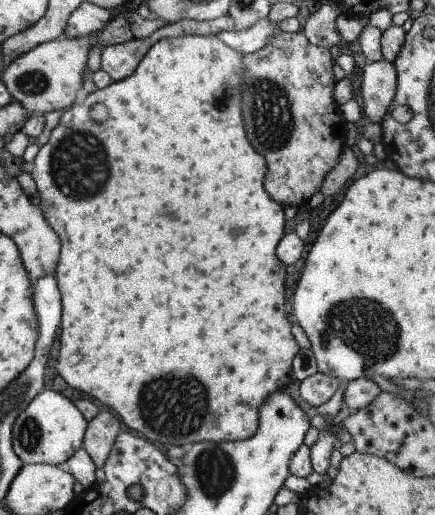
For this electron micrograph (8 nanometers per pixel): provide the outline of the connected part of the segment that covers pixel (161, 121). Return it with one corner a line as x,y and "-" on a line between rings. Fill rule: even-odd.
182,35
181,37
167,37
160,39
155,42
145,54
145,57
138,63
137,69
128,78
122,79
109,84
103,89
97,89
93,93
86,96
85,101
82,104
72,104
67,107
58,125
51,130
50,136
47,142
40,146
36,156
34,157
33,163
29,166
30,174
34,184
37,188
38,204
37,207
41,210
45,221
48,226
54,230
54,234
58,236
60,240
60,258
58,258
58,266
54,271
53,277
55,278
56,284
58,284
58,292
60,292
60,302
62,302
62,318
59,322
60,334
59,334
59,348
58,357
56,358
55,369
60,375
60,378
74,390
90,396
92,400
100,402
102,406
114,410
114,414
118,414
118,418
134,432
138,432
147,441
157,444
162,449
167,449
171,446
182,446
188,447
192,443
199,443
202,441
210,442
222,442
226,441
241,441
250,438
256,430
258,424
257,410
260,408
264,398
269,397
270,393
275,390
283,390
285,386
293,381
293,372
291,371
291,360
294,354
298,350
298,346
290,333
289,320
286,319
284,313
284,275
286,272
285,264
276,258
274,254
274,246
278,244
278,240
282,238
284,232
284,207
280,206
277,202
272,202
269,194
264,190
263,178
266,172
266,163
261,153
254,152
250,148
250,144
246,142
244,138
244,132
242,132
242,118
240,118
241,108
241,74
243,73
243,64
241,58
243,55
238,51
232,50
229,46
226,46
223,42
220,42
214,35
197,36
197,35
-
92,104
104,104
108,108
108,120
104,122
94,122
90,120
88,116
88,108
-
126,228
128,230
128,240
126,242
116,242
114,236

